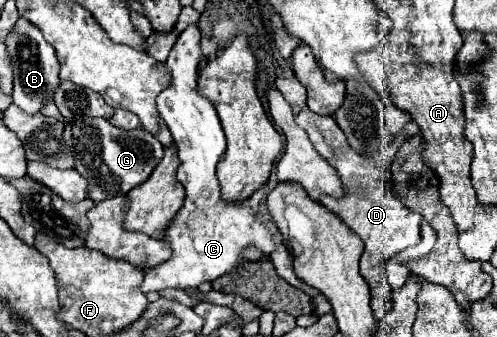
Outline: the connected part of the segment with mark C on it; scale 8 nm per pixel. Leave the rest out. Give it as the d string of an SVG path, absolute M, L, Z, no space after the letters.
M190 25L178 35L176 45L166 59L172 83L156 97L158 113L166 121L178 147L178 157L182 161L178 167L178 181L186 189L186 199L164 233L164 241L172 249L172 257L150 271L144 271L144 281L140 285L142 293L164 291L170 287L198 287L204 281L214 281L220 275L236 271L236 267L244 261L240 257L242 249L252 245L264 255L274 251L270 231L252 215L248 203L224 203L220 197L216 163L226 149L226 137L214 105L198 95L196 81L200 61L200 29L198 25Z

